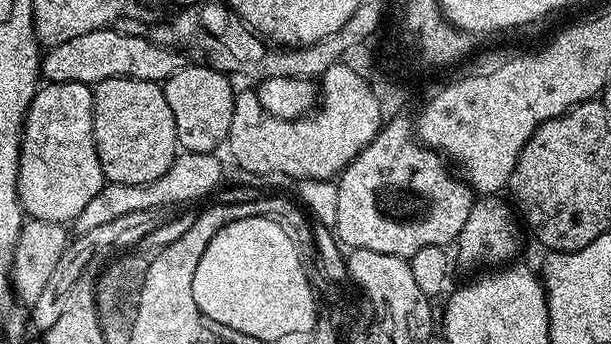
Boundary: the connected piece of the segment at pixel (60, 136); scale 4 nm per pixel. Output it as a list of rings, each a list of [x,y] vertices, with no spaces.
[[[45,82],[30,101],[18,165],[18,197],[25,216],[71,224],[90,197],[104,188],[106,180],[92,132],[92,92],[87,83]]]

